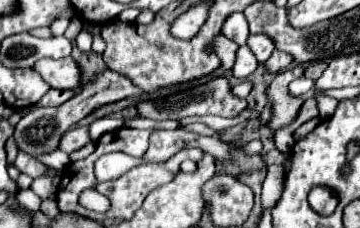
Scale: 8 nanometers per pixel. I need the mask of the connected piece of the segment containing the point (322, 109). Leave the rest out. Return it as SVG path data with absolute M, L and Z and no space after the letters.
M317 94L315 96L315 100L317 100L317 106L319 106L319 116L325 120L325 118L329 118L333 112L335 112L335 108L337 108L337 100L335 98L331 98L331 96L325 96L325 94Z

